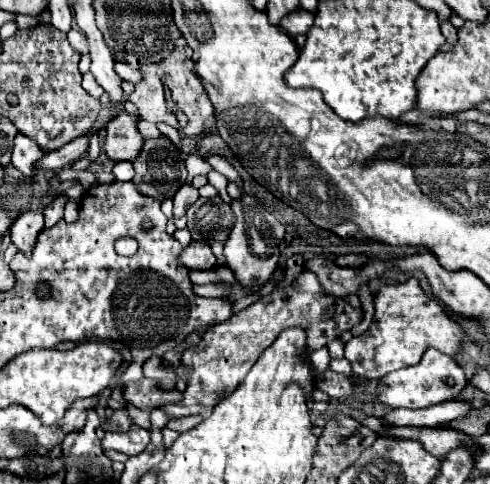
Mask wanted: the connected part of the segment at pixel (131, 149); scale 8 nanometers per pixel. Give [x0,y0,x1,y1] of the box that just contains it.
[104,112,142,160]

